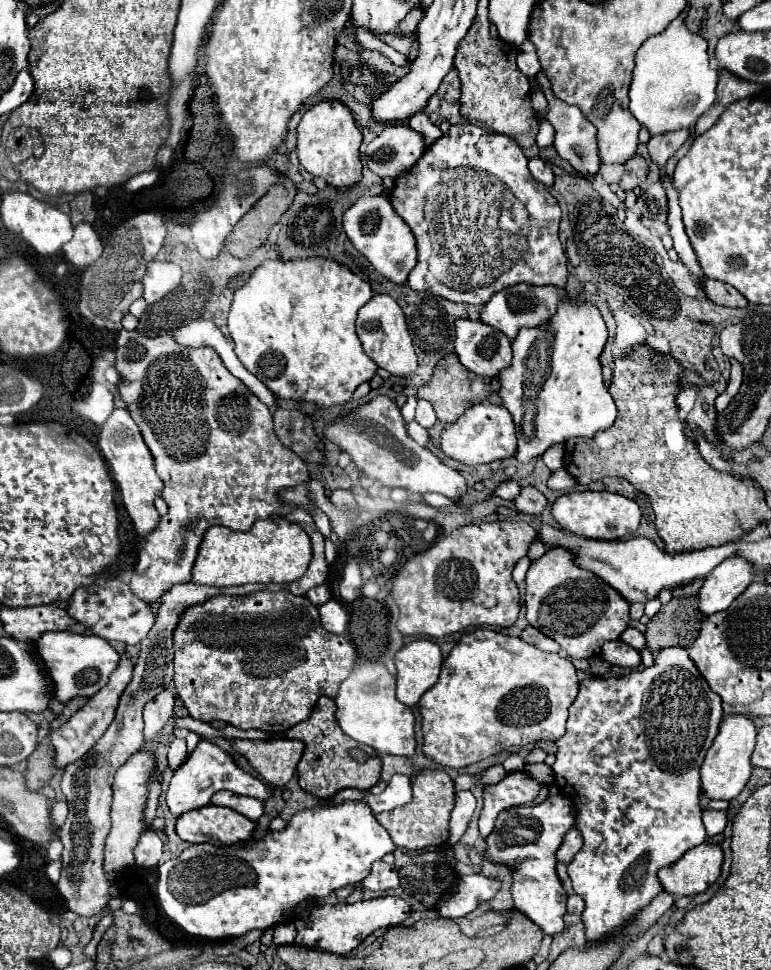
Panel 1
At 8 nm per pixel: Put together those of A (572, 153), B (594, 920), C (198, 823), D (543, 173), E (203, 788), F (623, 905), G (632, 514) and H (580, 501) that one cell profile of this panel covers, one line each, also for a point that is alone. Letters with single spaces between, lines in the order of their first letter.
A
B F
C
D
E
G H

